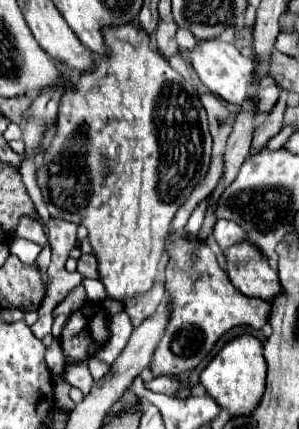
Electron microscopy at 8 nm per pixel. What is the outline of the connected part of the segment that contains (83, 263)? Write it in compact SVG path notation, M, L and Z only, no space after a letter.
M83 254L78 259L77 270L84 277L99 280L99 274L97 274L97 258L93 254Z

